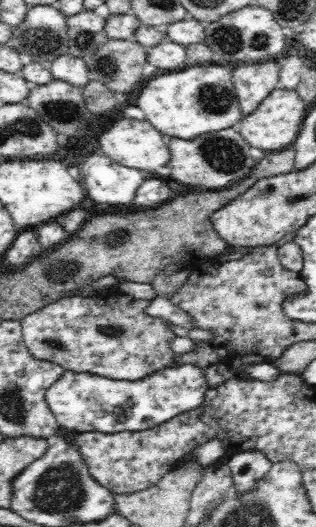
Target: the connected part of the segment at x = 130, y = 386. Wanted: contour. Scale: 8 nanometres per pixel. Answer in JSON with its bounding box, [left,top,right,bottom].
[45,364,208,434]

